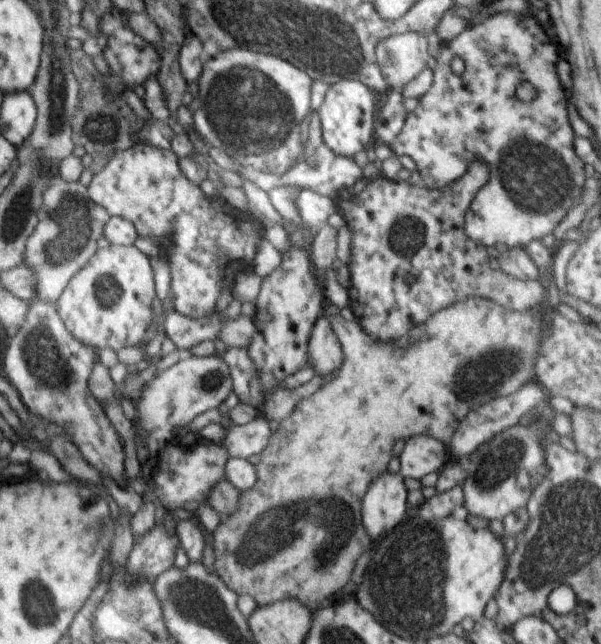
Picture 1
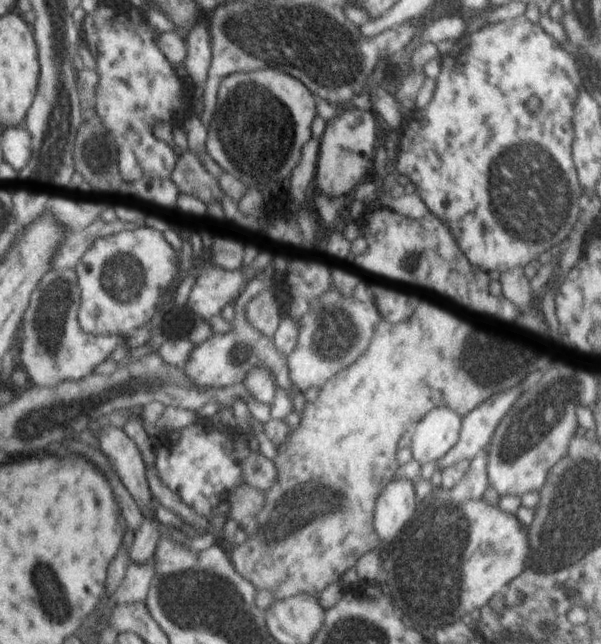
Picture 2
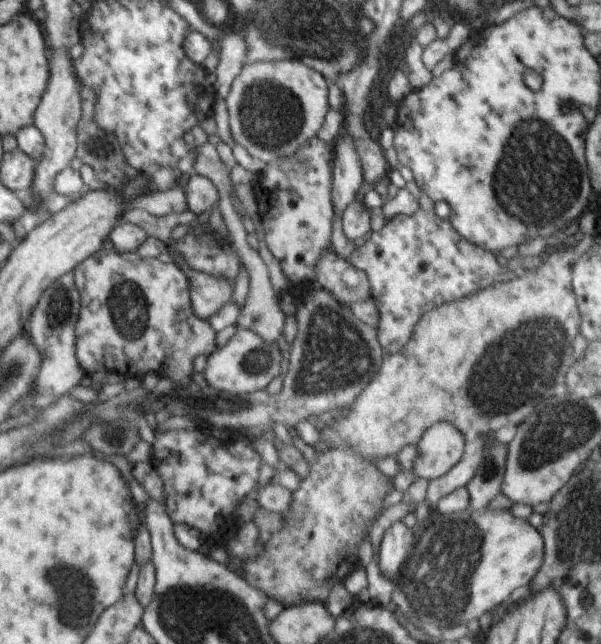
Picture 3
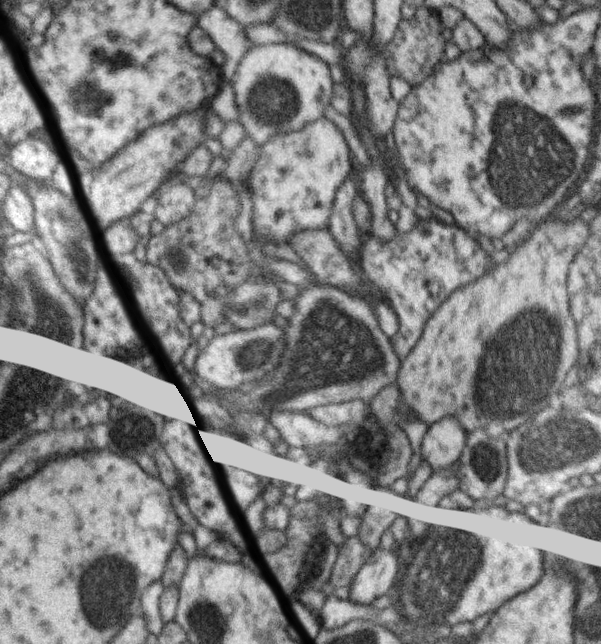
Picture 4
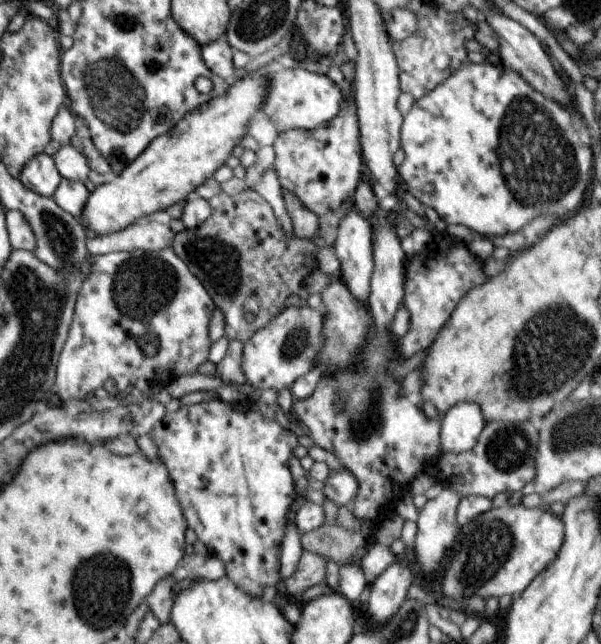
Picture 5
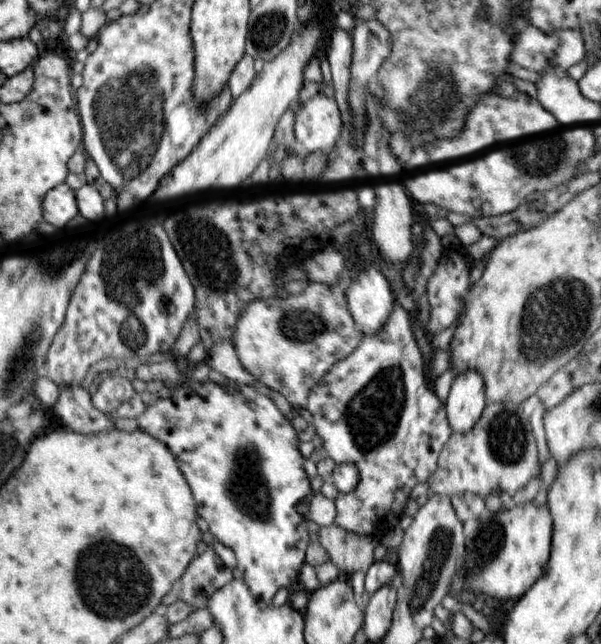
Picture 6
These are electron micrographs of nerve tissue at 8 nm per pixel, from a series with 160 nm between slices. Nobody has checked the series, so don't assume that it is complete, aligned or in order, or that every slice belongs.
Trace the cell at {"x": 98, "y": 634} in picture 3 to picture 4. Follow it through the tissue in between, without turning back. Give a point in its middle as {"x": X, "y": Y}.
{"x": 127, "y": 643}

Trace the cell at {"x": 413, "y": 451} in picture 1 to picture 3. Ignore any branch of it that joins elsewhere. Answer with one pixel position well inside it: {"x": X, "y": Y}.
{"x": 442, "y": 447}

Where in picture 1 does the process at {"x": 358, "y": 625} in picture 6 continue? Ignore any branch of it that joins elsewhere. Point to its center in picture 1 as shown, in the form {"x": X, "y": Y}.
{"x": 281, "y": 629}

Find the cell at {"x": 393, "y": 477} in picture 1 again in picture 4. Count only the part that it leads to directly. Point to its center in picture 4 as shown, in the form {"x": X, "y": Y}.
{"x": 378, "y": 575}

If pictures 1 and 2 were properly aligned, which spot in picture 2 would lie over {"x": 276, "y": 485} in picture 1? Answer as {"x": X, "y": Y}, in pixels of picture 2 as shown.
{"x": 279, "y": 474}

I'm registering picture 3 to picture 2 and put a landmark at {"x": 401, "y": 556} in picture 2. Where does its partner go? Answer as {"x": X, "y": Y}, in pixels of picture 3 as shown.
{"x": 398, "y": 568}

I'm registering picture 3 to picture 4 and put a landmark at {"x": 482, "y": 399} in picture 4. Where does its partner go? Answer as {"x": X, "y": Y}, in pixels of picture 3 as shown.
{"x": 495, "y": 392}

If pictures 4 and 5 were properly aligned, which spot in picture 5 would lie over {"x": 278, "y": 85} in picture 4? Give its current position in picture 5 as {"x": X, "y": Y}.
{"x": 281, "y": 99}

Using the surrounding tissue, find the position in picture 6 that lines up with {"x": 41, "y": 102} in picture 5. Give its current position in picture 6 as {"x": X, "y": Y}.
{"x": 51, "y": 134}

